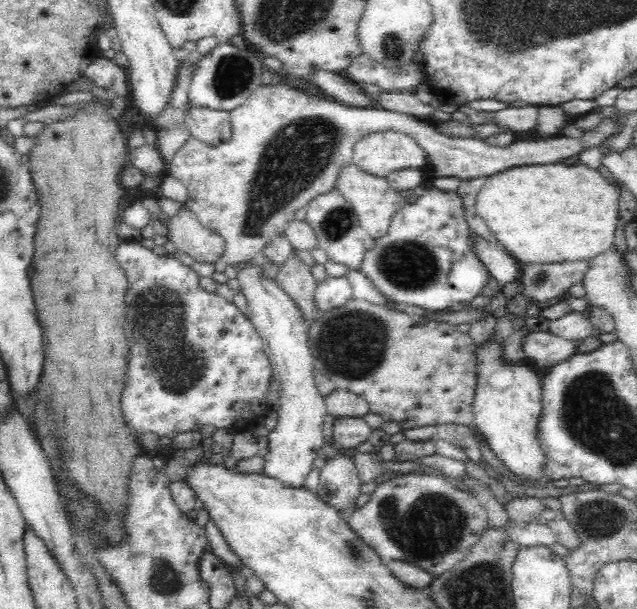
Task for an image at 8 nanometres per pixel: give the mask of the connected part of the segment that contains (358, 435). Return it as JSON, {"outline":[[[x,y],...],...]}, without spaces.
{"outline":[[[334,417],[331,441],[340,448],[353,449],[369,440],[371,429],[363,417]]]}

